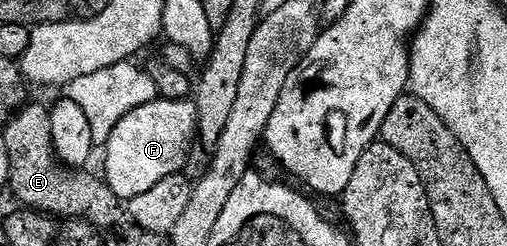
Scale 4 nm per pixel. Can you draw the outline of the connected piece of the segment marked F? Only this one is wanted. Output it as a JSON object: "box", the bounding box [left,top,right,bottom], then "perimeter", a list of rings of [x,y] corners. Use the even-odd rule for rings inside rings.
{"box":[103,97,197,201],"perimeter":[[[158,97],[154,103],[127,113],[127,117],[115,125],[103,148],[103,178],[122,201],[139,197],[139,193],[147,193],[147,189],[159,185],[163,177],[171,177],[184,168],[181,166],[189,155],[189,142],[194,142],[196,134],[197,106],[192,101]]]}

